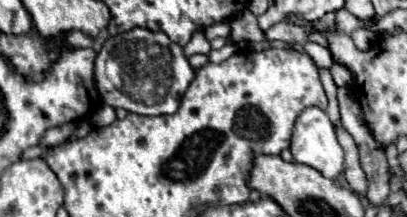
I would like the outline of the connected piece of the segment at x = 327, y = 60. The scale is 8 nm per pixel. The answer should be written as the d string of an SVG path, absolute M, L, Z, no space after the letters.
M308 42L304 48L306 48L306 54L316 62L318 68L330 68L332 66L334 60L332 60L328 48L324 48L324 46L316 44L316 42Z

